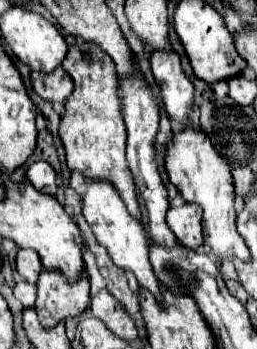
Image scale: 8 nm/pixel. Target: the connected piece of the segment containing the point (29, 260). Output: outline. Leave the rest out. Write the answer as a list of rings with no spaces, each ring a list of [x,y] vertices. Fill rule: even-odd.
[[[18,250],[16,270],[24,280],[28,280],[30,284],[36,284],[38,274],[42,272],[42,264],[38,262],[38,254],[34,250]]]

